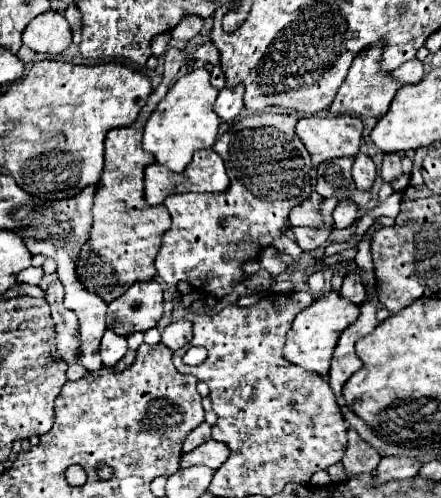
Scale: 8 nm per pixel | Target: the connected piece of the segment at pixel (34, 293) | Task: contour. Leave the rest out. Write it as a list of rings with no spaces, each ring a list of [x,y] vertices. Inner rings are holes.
[[[23,284],[19,287],[14,287],[8,290],[7,293],[3,296],[3,299],[7,300],[18,296],[44,298],[45,295],[46,295],[45,291],[42,290],[39,286]]]

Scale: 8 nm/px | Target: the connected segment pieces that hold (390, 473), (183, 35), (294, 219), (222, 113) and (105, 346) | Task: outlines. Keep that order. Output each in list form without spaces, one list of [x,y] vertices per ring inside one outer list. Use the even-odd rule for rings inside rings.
[[[382,458],[376,470],[376,482],[388,482],[388,480],[402,480],[402,478],[412,478],[418,474],[422,462],[418,458]]]
[[[184,16],[184,20],[172,30],[172,38],[188,42],[194,36],[198,36],[198,32],[202,30],[202,26],[204,26],[204,20],[200,16]]]
[[[313,191],[308,200],[294,207],[294,210],[290,212],[290,224],[296,224],[296,226],[312,226],[312,228],[324,228],[322,216],[318,212],[322,200],[323,197],[316,191]]]
[[[236,86],[236,88],[222,88],[216,104],[214,104],[214,112],[224,120],[232,120],[238,116],[238,112],[244,108],[242,104],[242,96],[244,96],[244,86]]]
[[[106,330],[102,344],[100,344],[100,354],[104,360],[104,366],[116,366],[116,362],[120,362],[128,352],[128,344],[124,336],[116,336],[114,332]]]

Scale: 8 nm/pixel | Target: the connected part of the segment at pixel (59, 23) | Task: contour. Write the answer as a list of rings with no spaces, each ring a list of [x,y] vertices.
[[[48,10],[26,26],[22,34],[24,46],[40,54],[62,54],[72,44],[68,20],[54,10]]]

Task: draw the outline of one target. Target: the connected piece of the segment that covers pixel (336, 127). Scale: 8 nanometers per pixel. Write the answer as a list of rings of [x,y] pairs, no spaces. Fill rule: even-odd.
[[[350,114],[306,116],[296,126],[296,134],[310,152],[314,166],[332,158],[356,156],[362,142],[362,130],[362,120]]]

